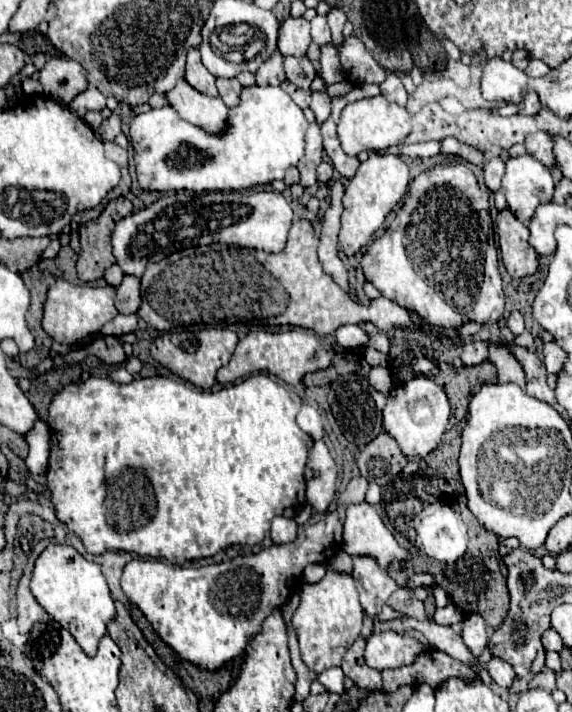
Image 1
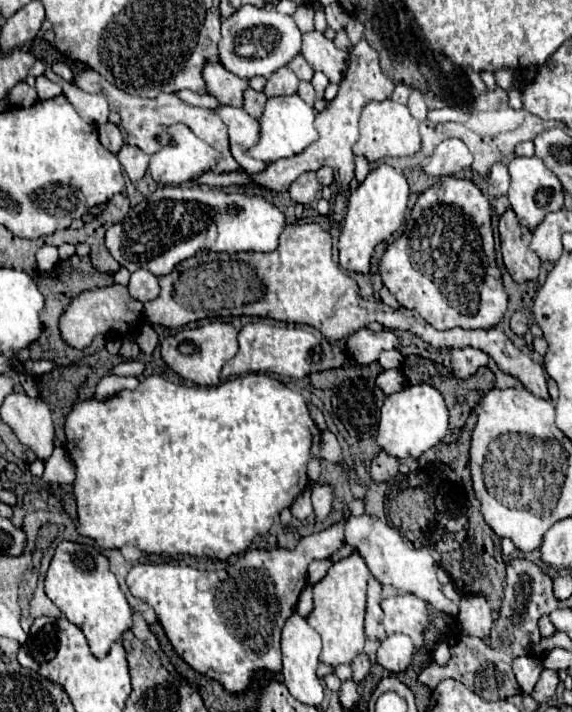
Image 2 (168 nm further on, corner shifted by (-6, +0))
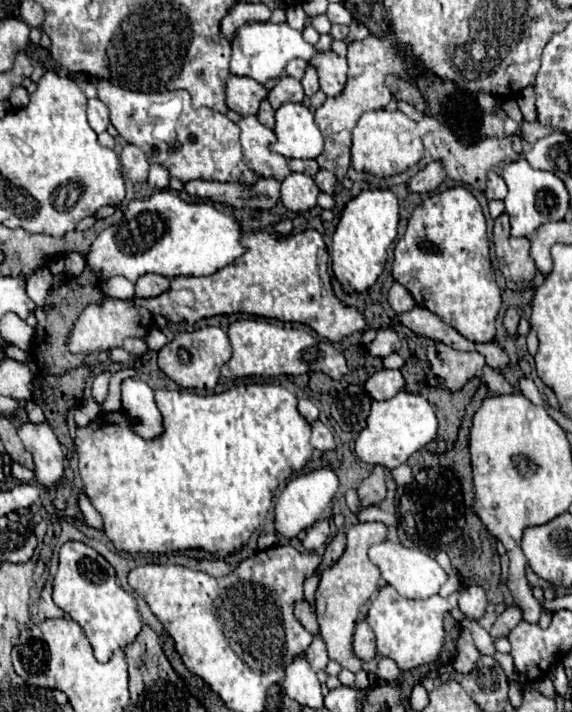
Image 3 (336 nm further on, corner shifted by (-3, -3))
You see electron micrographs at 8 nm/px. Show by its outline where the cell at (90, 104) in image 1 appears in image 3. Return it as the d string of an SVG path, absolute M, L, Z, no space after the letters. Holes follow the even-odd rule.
M88 99L88 123L96 133L106 131L106 127L110 125L108 107L100 99Z

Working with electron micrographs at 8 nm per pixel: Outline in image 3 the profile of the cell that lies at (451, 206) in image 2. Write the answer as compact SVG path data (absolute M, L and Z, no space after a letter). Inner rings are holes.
M462 185L448 187L444 191L428 195L412 213L408 221L408 229L404 237L396 243L392 277L414 297L418 307L424 307L448 325L452 325L466 339L476 343L486 343L494 339L496 333L496 317L502 305L500 287L496 285L496 277L490 265L488 253L488 235L486 235L486 219L476 197Z

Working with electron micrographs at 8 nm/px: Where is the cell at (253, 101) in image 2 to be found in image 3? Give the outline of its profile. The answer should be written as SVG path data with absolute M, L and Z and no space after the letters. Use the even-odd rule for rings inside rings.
M264 99L264 103L260 103L260 111L258 111L258 121L262 123L262 125L266 125L266 127L274 127L274 109L270 107L270 103Z

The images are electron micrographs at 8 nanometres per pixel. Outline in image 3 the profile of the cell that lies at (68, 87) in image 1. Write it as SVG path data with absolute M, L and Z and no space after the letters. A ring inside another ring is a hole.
M108 81L96 83L98 99L110 109L110 121L120 137L140 147L150 163L168 167L172 177L182 181L206 179L206 181L240 181L252 185L258 175L246 167L240 149L240 129L224 113L208 107L192 107L192 99L186 91L168 93L138 93L122 87L114 87Z

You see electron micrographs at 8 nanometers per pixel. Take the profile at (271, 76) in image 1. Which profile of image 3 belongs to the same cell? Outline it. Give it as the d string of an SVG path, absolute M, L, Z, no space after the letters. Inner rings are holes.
M282 75L276 83L276 87L268 93L268 101L274 109L278 109L282 103L288 103L288 101L302 101L304 97L304 89L300 85L298 79L292 79L290 75Z

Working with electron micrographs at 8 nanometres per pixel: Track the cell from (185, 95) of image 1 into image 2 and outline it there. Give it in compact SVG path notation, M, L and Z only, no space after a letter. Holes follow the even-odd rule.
M219 106L217 108L221 120L229 128L229 142L231 142L231 154L241 164L241 168L249 174L263 172L267 168L267 162L253 160L245 156L245 152L257 144L259 140L259 122L249 116L243 108L231 108L231 106Z

